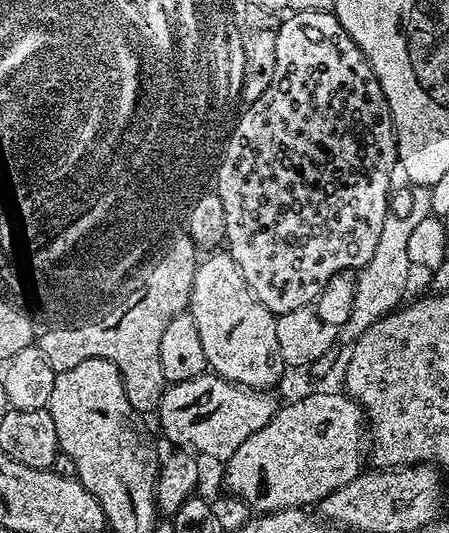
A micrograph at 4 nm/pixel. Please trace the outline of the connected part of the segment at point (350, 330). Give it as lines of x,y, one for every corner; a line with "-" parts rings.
408,223
385,224
384,238
378,243
370,263
366,263
363,269
355,274
354,305
349,319
341,328
338,340
341,346
343,344
344,347
351,346
352,342
357,341
374,323
378,323
378,319
393,312
405,300
403,297
408,289
408,272
413,272
414,269
410,256
407,255
409,246
407,237
411,229
412,225

